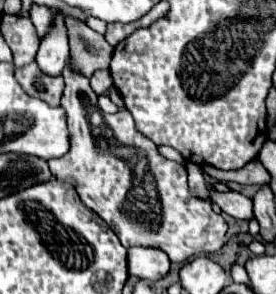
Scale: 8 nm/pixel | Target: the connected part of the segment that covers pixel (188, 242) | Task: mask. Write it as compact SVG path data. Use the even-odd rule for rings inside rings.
M66 63L62 77L66 83L64 93L62 93L62 107L66 109L68 125L70 125L70 151L60 159L48 161L52 175L58 181L74 185L82 203L86 207L90 207L94 213L98 213L110 225L110 229L118 235L120 243L126 249L138 247L138 245L154 247L154 249L162 249L170 257L170 261L184 263L194 255L214 253L220 247L224 247L226 245L226 221L222 219L222 215L216 215L212 211L210 201L200 201L190 195L186 167L182 163L168 161L162 155L158 155L158 147L136 131L130 111L114 113L110 121L104 119L104 115L98 107L98 95L92 91L88 77L84 77L80 71L72 69L70 63ZM146 155L148 155L148 185L134 185L134 183L138 183L138 179L142 175L142 171L138 167L142 165ZM132 187L134 187L134 195L130 199L128 193L132 191Z

